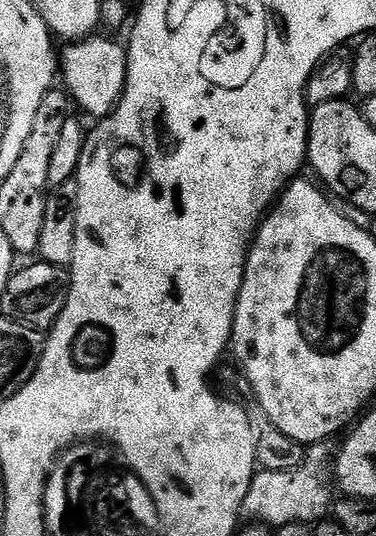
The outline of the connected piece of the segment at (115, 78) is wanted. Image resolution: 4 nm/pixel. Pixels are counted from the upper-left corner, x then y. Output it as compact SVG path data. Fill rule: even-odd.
M93 34L86 40L78 40L63 49L58 60L58 68L62 73L62 84L67 95L71 97L84 112L89 112L95 118L112 115L116 109L116 101L125 95L128 77L128 54L123 43L115 44L101 34Z

